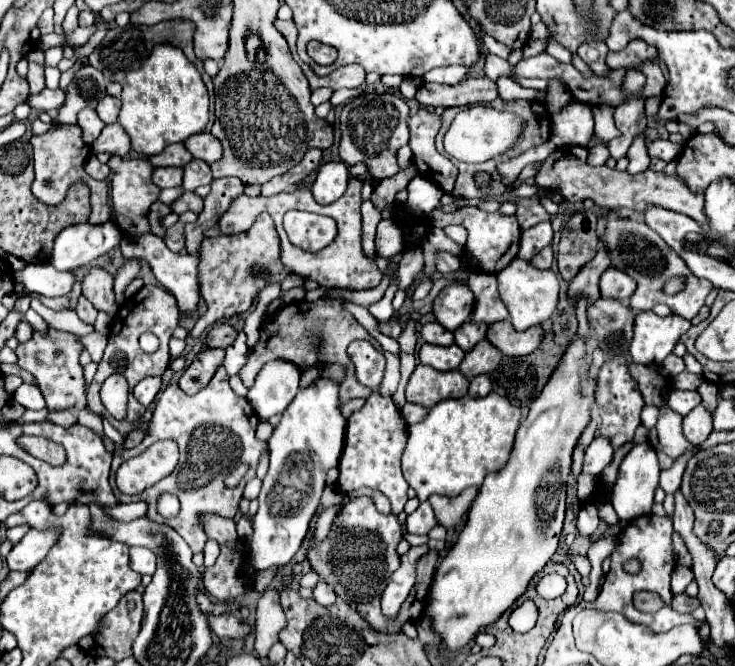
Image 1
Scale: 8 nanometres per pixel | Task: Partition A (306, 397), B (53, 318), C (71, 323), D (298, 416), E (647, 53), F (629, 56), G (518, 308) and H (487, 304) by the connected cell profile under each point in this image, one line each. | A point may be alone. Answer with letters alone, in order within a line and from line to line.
A D
B C
E F
G
H

